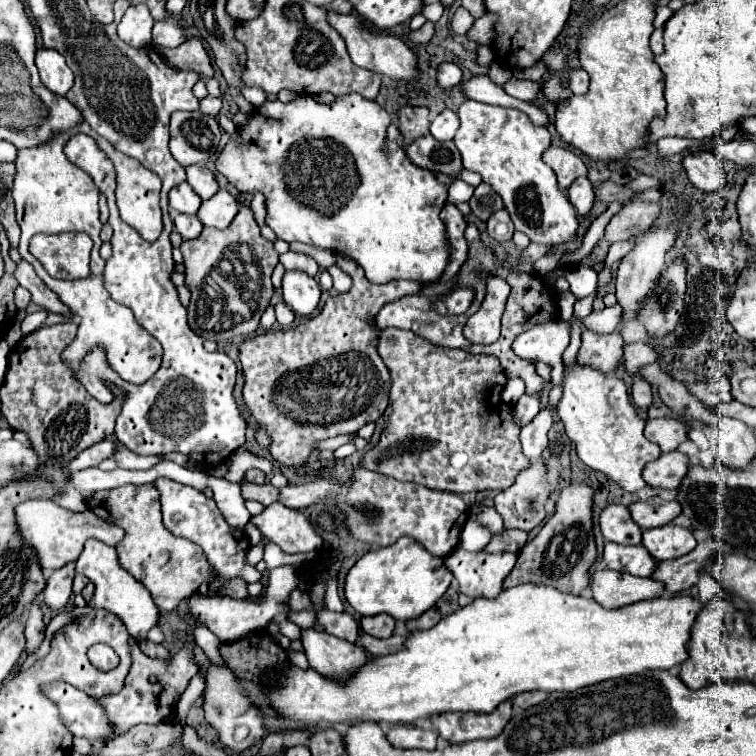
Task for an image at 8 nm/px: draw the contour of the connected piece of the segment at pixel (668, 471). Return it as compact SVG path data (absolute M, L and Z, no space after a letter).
M676 450L648 462L642 476L644 476L644 482L652 488L674 490L680 486L680 480L686 476L686 472L688 472L688 456Z

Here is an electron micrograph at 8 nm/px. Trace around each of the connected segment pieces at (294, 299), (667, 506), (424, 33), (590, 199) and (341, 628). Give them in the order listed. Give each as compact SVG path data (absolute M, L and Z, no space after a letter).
M286 270L282 278L284 302L300 316L308 316L316 310L320 300L320 286L302 270Z
M652 496L650 500L638 500L634 504L628 506L630 514L632 514L632 520L642 528L658 528L658 526L664 526L664 524L670 524L680 512L680 504L676 500L672 502L666 502L658 496Z
M426 22L420 30L416 30L416 32L410 34L410 40L414 44L426 44L426 42L430 42L432 36L434 36L434 22Z
M578 178L570 184L570 188L566 190L568 202L574 206L574 210L578 214L588 214L592 210L594 204L594 188L590 184L588 178Z
M318 610L318 624L322 624L326 632L336 638L356 642L356 622L348 612Z

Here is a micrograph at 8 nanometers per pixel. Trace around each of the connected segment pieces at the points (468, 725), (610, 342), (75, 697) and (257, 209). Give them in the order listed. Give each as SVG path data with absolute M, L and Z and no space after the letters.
M506 700L490 714L444 712L430 716L430 720L444 740L458 744L458 742L498 736L508 724L510 716L512 716L512 702Z
M582 332L582 346L578 350L578 364L592 366L602 374L612 374L622 360L622 338L618 332L594 334Z
M66 682L42 684L42 694L60 710L62 724L74 734L88 740L102 740L110 734L104 710L94 698Z
M256 192L253 194L251 209L254 213L255 220L259 227L264 226L266 217L266 204L265 198L263 194L260 194L260 192Z

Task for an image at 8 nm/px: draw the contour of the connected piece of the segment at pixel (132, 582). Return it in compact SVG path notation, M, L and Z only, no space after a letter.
M88 540L86 546L84 546L84 550L82 550L82 554L80 554L80 558L78 558L78 562L76 562L76 568L84 576L88 576L90 582L94 584L94 588L96 588L94 590L94 598L88 602L86 607L76 607L72 611L60 613L55 616L45 629L43 645L41 645L38 653L43 653L43 656L46 656L50 651L52 634L73 619L82 616L84 612L92 612L92 610L106 610L106 612L118 616L122 620L122 624L126 626L126 630L130 632L130 636L136 638L136 640L144 640L146 632L150 628L154 628L156 624L160 624L160 612L158 612L158 606L154 604L150 592L146 590L146 586L142 586L142 582L136 582L136 578L130 572L122 570L114 548L110 548L110 546L106 546L104 542L98 542L98 540Z

